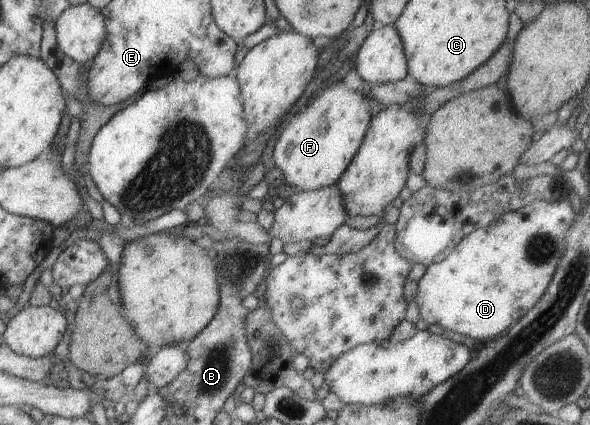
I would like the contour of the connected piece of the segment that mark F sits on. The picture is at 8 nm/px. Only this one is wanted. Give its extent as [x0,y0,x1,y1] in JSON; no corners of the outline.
[271,80,371,190]

